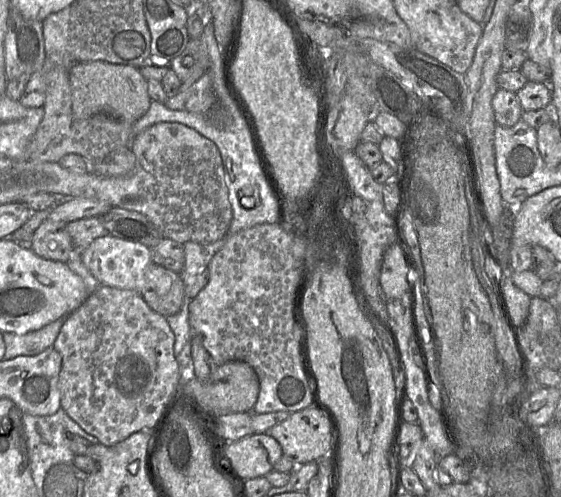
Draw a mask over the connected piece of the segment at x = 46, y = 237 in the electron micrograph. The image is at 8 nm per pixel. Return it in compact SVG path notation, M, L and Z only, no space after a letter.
M49 218L36 229L27 247L47 260L66 263L74 257L67 223L52 221Z

